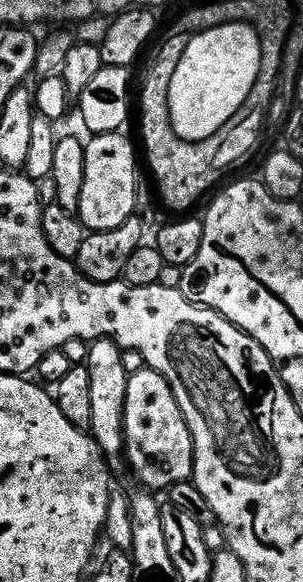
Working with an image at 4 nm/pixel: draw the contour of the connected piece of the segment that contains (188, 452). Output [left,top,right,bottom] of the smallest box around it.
[124,368,194,492]

